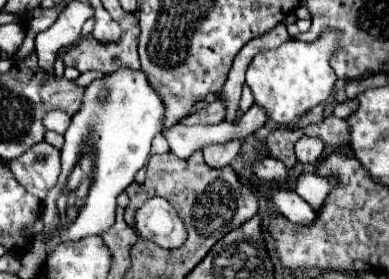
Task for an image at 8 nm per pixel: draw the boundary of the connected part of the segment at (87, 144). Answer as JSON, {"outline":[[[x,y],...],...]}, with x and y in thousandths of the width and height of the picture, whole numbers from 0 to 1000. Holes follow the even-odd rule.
{"outline":[[[337,244],[301,251],[260,287],[234,294],[219,315],[213,387],[188,416],[177,466],[167,473],[167,516],[157,530],[157,631],[147,659],[131,674],[121,710],[105,724],[111,839],[116,839],[116,903],[126,910],[141,875],[208,860],[224,846],[254,846],[285,817],[296,796],[301,703],[347,645],[347,624],[373,595],[383,566],[383,530],[393,487],[414,473],[419,437],[419,366],[409,337],[383,308],[368,258],[347,258]],[[224,545],[244,552],[244,616],[239,652],[229,667],[229,695],[219,731],[208,738],[193,789],[183,789],[167,753],[157,760],[147,738],[147,710],[162,688],[177,624],[188,616],[203,566]]]}

